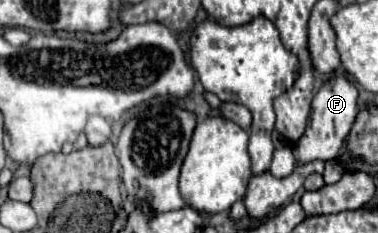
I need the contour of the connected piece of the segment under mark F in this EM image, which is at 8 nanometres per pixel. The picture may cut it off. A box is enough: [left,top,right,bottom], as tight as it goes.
[293,71,359,165]

